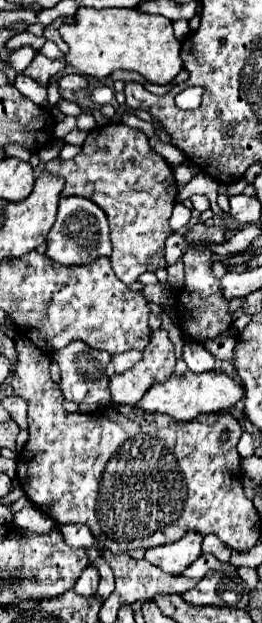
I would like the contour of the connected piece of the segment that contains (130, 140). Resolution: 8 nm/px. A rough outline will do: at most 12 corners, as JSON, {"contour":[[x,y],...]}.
{"contour":[[124,123],[52,159],[62,197],[110,223],[112,269],[132,285],[166,267],[170,165]]}

